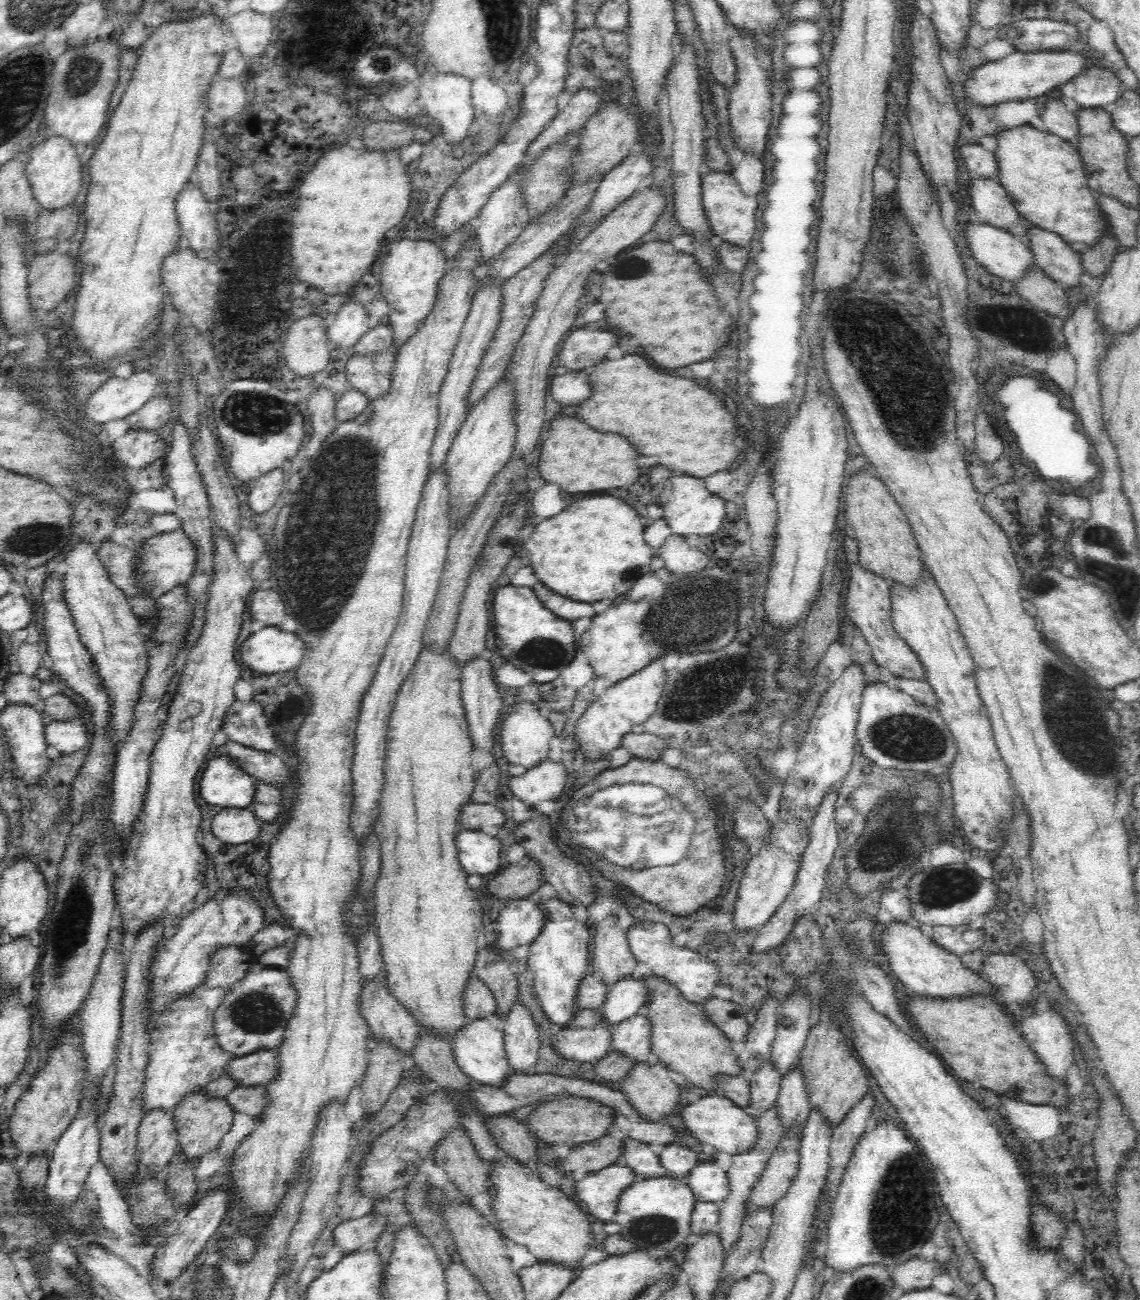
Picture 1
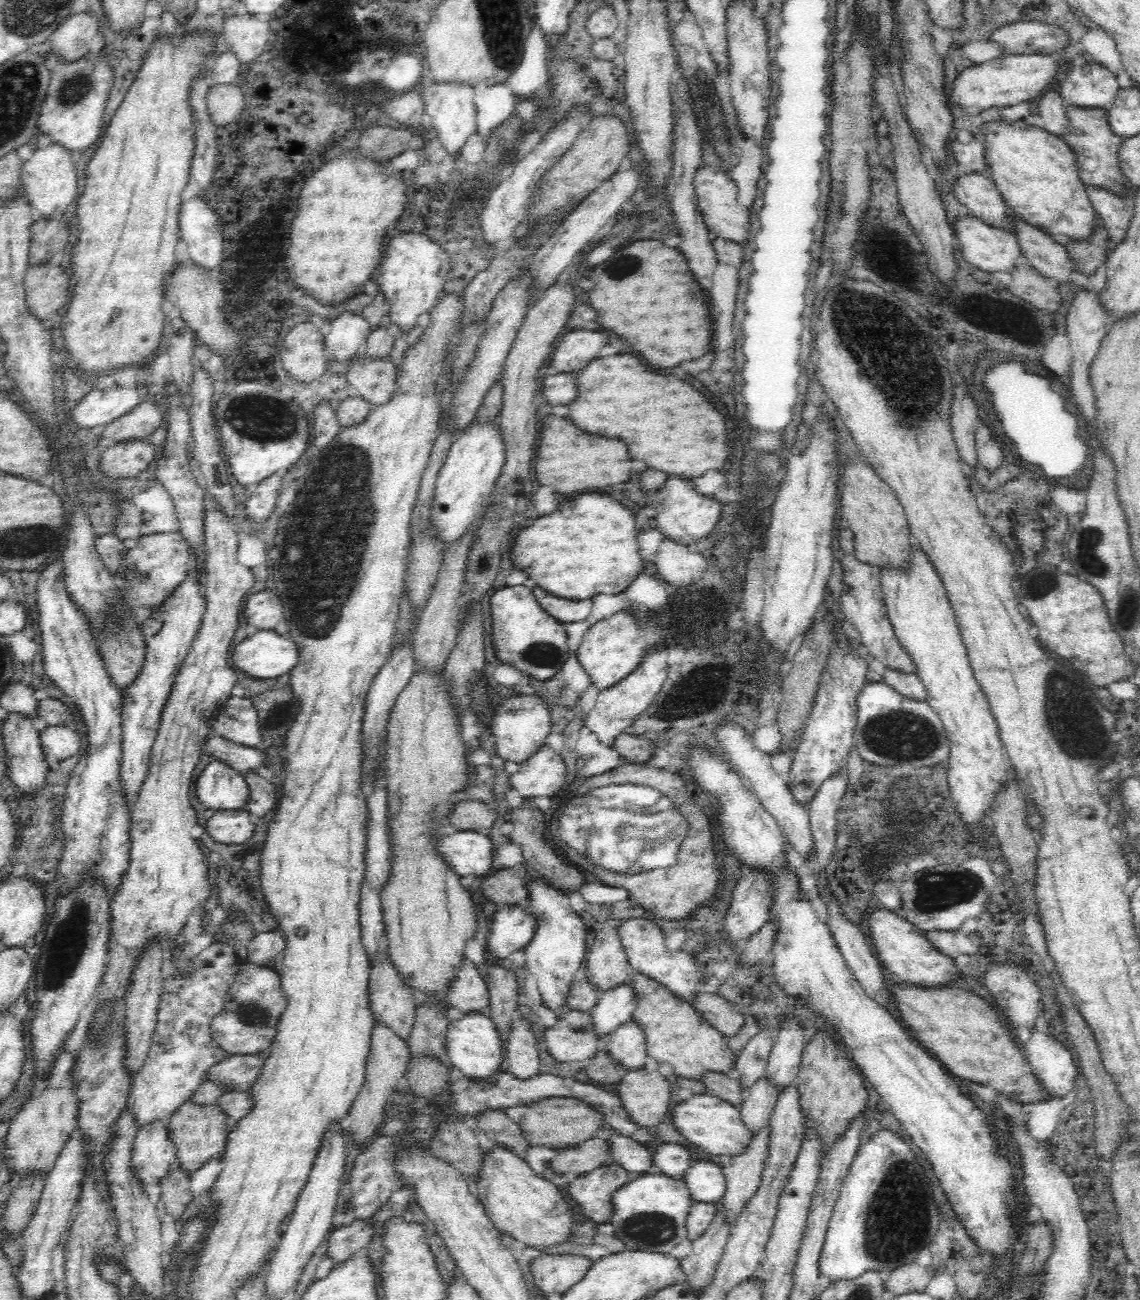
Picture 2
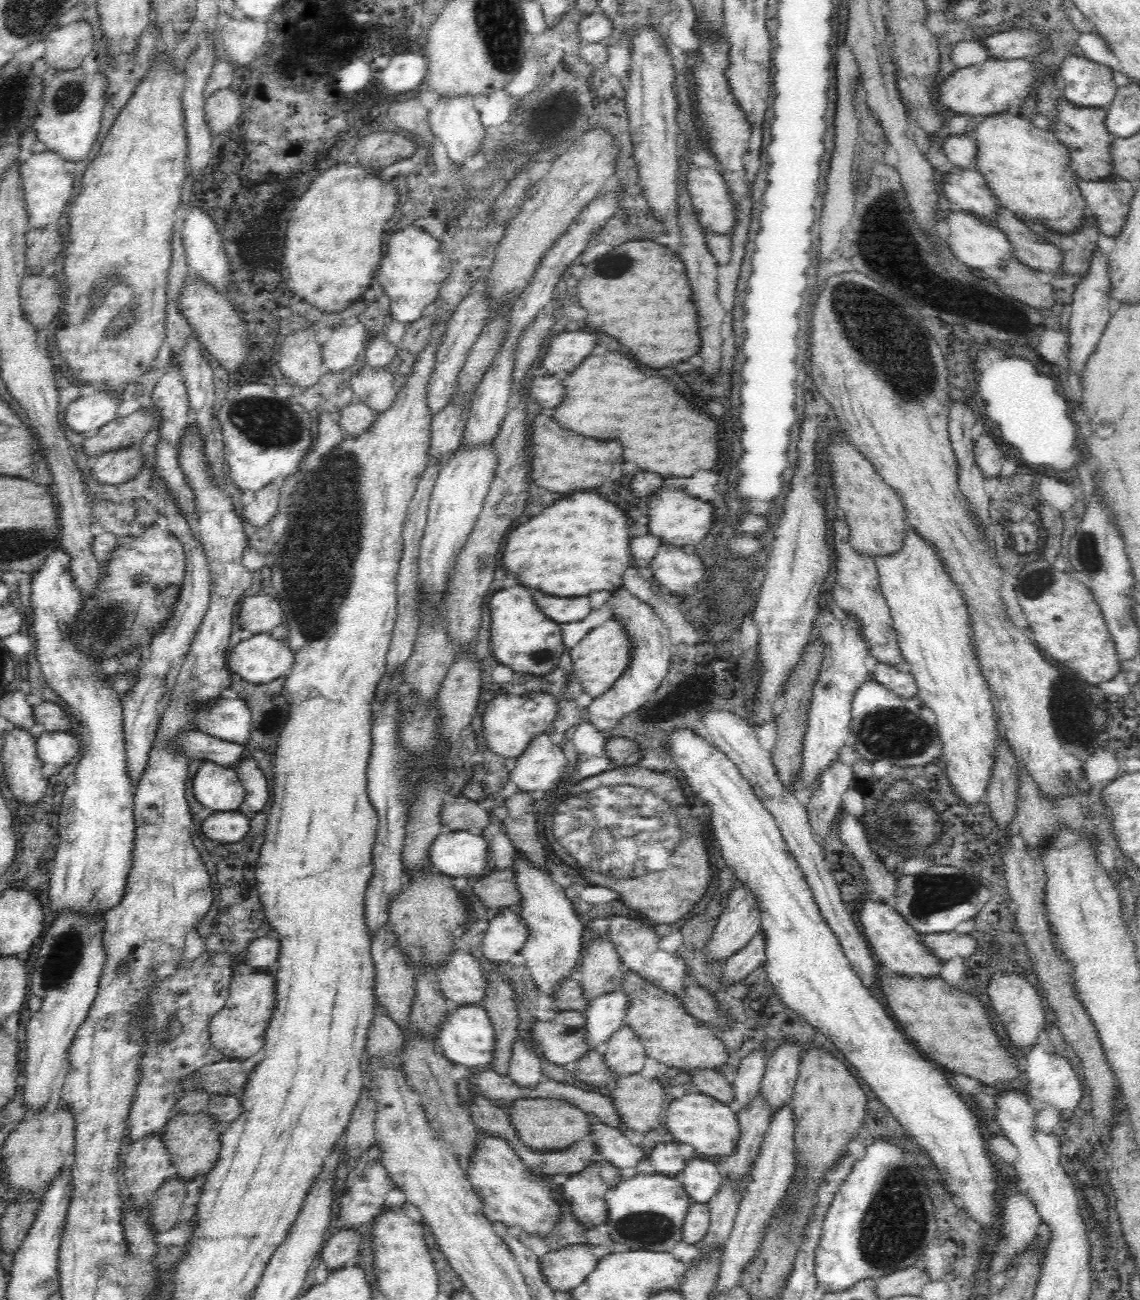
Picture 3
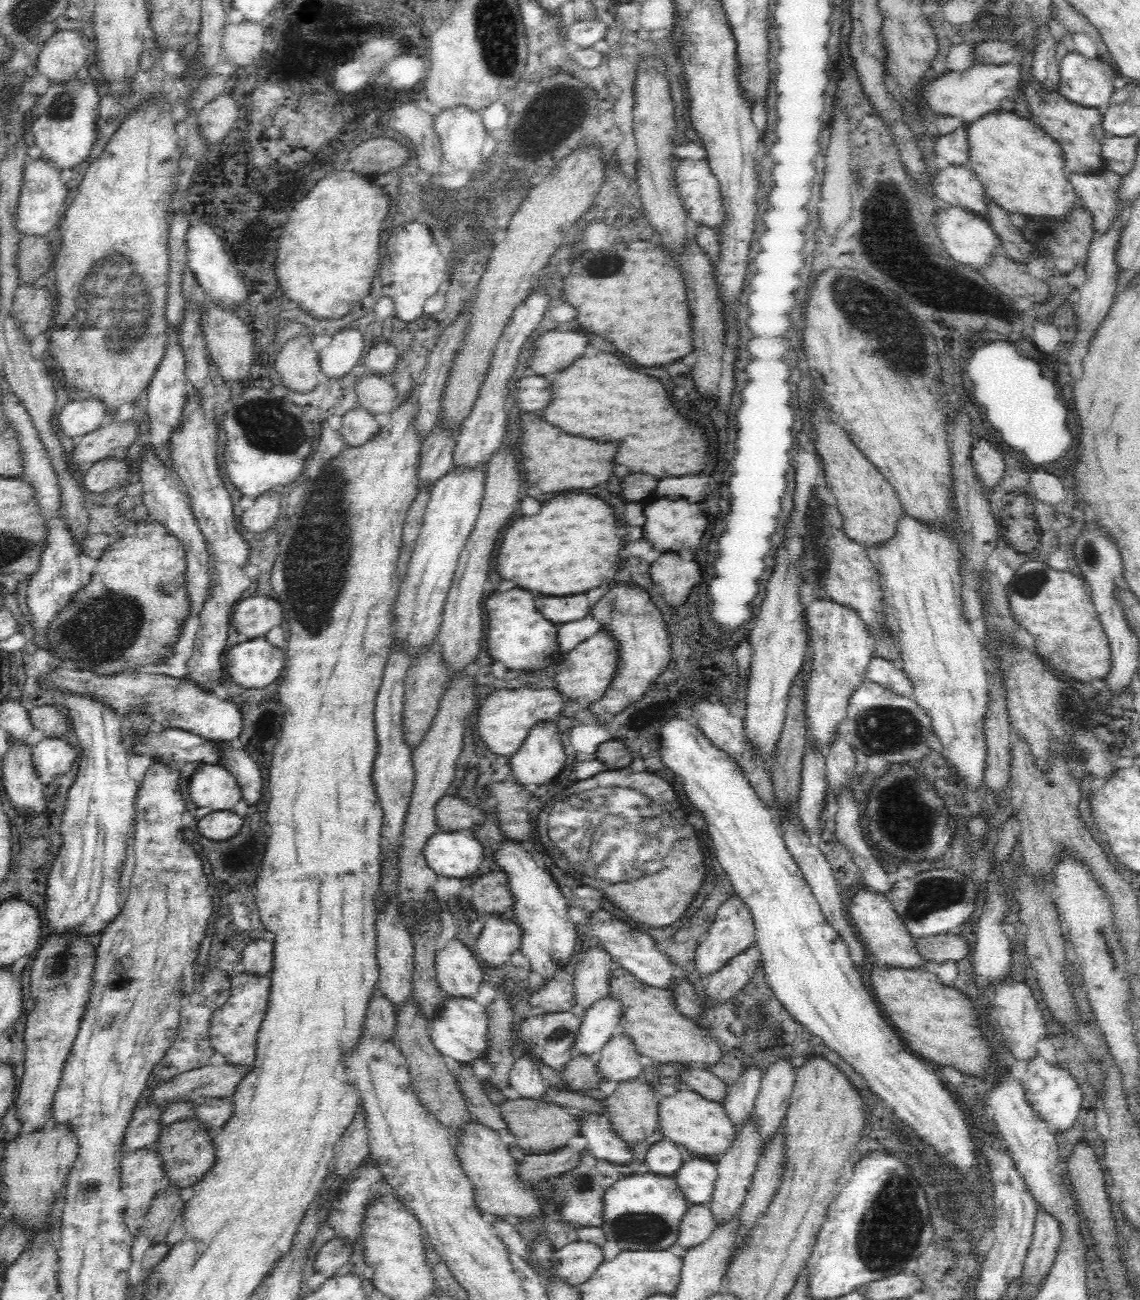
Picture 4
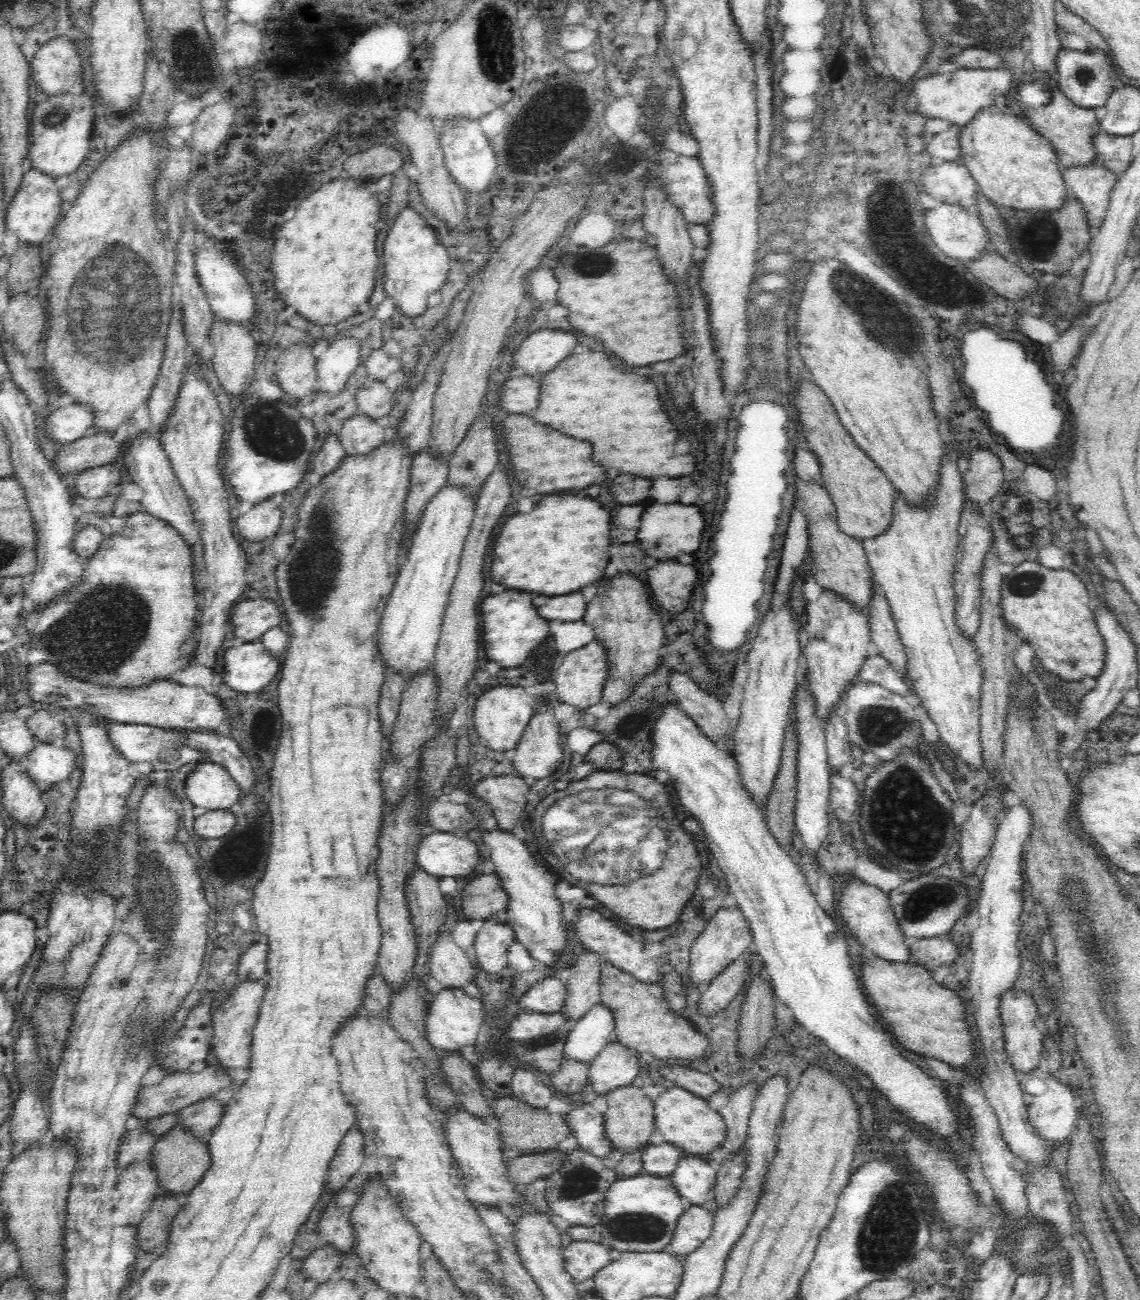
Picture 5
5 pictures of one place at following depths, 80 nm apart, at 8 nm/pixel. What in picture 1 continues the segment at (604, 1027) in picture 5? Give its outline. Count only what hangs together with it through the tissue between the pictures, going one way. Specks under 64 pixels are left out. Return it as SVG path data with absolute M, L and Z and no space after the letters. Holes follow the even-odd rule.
M626 975L615 985L610 986L604 996L604 1002L598 1010L604 1025L613 1028L640 1013L646 998L648 998L648 991L644 987L644 981Z

